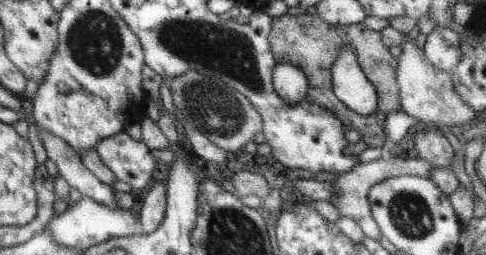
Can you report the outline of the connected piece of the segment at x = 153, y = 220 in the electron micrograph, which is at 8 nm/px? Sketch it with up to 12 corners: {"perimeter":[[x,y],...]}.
{"perimeter":[[157,183],[143,199],[142,236],[153,233],[165,217],[166,185]]}

